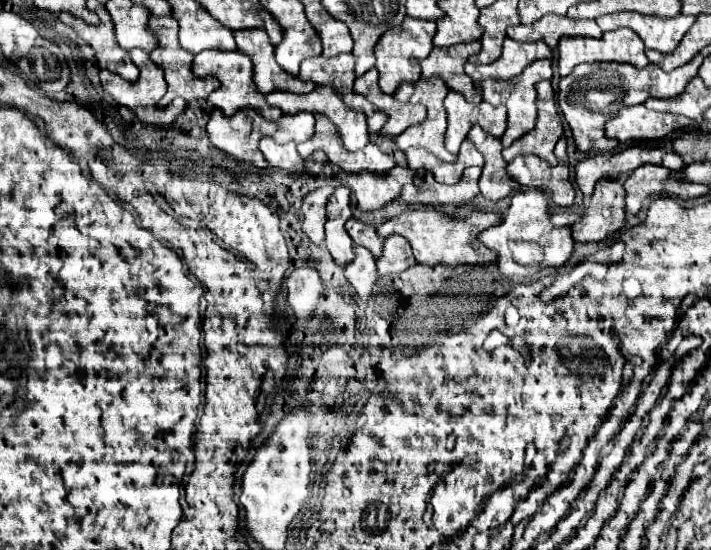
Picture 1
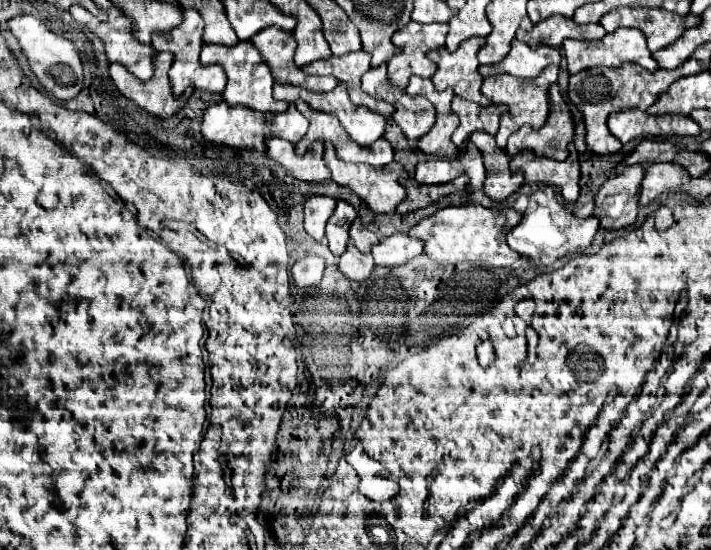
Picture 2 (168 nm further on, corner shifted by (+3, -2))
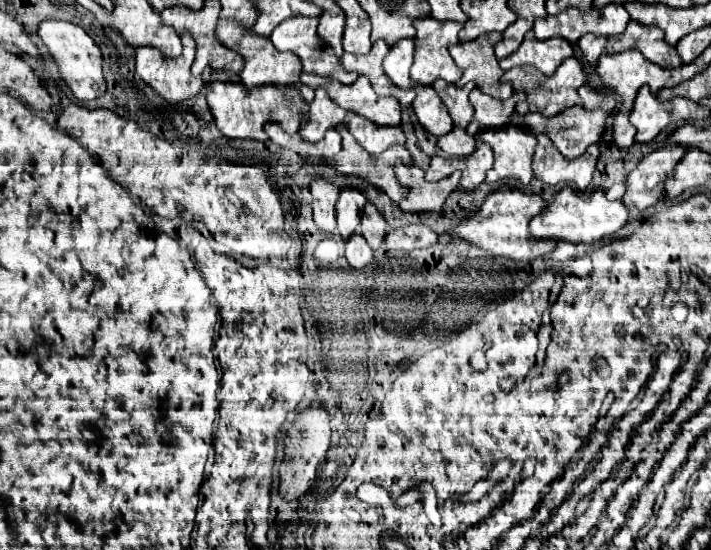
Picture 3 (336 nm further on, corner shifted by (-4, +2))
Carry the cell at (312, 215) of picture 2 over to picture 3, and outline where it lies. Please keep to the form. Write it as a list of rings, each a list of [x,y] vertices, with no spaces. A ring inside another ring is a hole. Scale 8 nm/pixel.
[[[315,179],[311,181],[311,195],[313,195],[313,221],[321,231],[333,233],[335,223],[335,205],[339,199],[339,189],[327,181]]]

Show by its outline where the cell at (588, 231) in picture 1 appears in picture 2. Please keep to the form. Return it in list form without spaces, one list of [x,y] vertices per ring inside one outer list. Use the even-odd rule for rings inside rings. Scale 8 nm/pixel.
[[[628,165],[600,187],[594,215],[600,219],[602,229],[624,229],[636,221],[642,179],[644,165]]]

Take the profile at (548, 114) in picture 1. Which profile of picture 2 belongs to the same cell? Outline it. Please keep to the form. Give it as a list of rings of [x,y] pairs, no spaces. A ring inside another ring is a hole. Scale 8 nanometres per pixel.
[[[554,83],[550,87],[550,117],[542,129],[532,131],[524,145],[532,149],[538,157],[550,157],[556,161],[564,161],[568,153],[568,143],[574,137],[574,115],[560,94],[560,87]]]

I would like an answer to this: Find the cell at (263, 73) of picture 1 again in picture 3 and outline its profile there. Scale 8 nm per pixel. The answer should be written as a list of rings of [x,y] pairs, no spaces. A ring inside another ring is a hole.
[[[287,19],[287,21],[279,23],[271,33],[271,41],[273,41],[275,49],[293,51],[303,63],[303,73],[315,73],[315,75],[339,81],[343,85],[351,85],[359,75],[345,71],[341,67],[339,59],[335,57],[335,53],[331,51],[331,47],[327,47],[327,45],[323,47],[323,41],[315,35],[315,23],[317,23],[317,19]]]

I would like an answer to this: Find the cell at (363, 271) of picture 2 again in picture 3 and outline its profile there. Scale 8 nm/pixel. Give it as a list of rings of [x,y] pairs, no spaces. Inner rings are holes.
[[[353,233],[347,241],[345,257],[353,269],[365,269],[373,261],[373,249],[367,245],[363,235]]]

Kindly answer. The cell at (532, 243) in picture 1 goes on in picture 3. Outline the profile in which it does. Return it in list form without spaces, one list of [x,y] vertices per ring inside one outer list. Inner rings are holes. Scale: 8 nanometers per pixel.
[[[565,187],[555,193],[553,201],[529,221],[529,233],[535,239],[551,239],[551,241],[567,241],[567,243],[595,243],[605,235],[613,235],[627,221],[629,211],[621,201],[607,201],[603,189],[595,189],[595,193],[579,193],[573,187]]]

